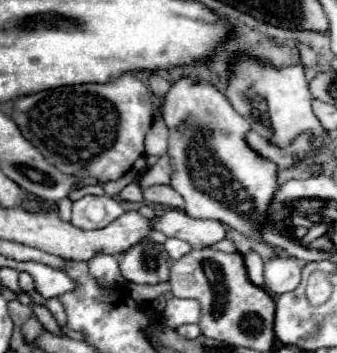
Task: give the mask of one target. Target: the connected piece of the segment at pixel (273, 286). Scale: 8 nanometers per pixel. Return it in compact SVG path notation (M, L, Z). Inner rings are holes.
M274 256L264 264L264 288L276 296L292 292L300 284L300 266L290 256Z

